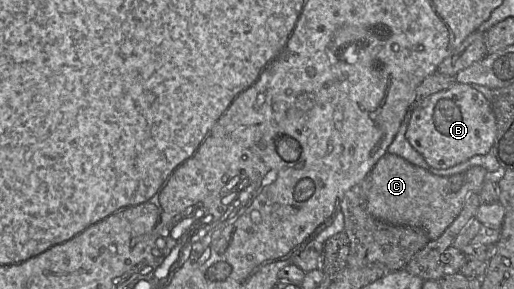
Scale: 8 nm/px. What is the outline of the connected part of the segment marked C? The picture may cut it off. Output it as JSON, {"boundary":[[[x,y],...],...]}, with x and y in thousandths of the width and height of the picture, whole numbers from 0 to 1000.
{"boundary":[[[751,529],[716,606],[714,723],[732,758],[823,792],[837,830],[850,827],[893,744],[909,678],[932,664],[949,592],[936,574],[879,609],[852,609],[768,533]]]}

